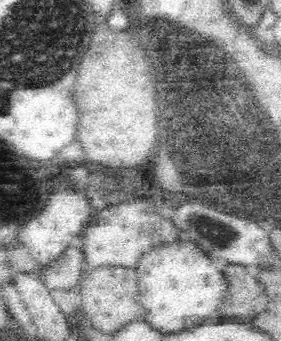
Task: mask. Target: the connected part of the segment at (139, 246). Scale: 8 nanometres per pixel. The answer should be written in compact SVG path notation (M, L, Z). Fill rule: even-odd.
M134 198L122 200L112 204L100 212L96 212L88 226L82 230L82 254L88 266L104 266L104 264L118 264L118 266L136 266L138 256L148 250L156 242L168 242L176 238L176 226L166 220L154 206L152 200Z

